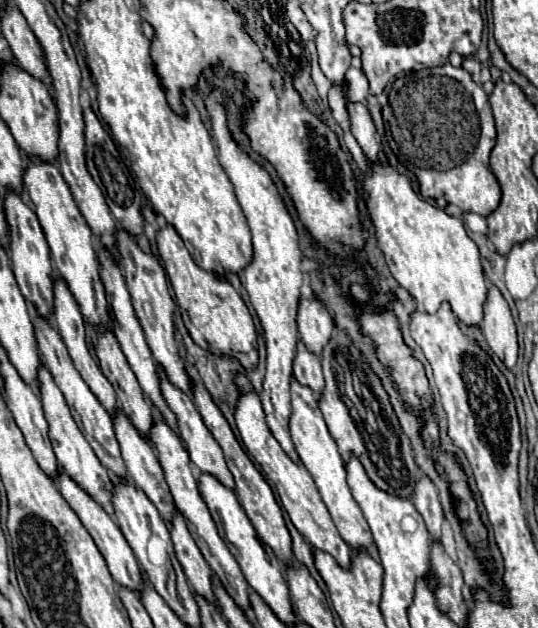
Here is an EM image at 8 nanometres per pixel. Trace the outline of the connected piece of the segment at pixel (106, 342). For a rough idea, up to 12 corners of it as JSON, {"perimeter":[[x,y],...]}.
{"perimeter":[[98,333],[96,355],[122,411],[148,439],[152,407],[114,333]]}

